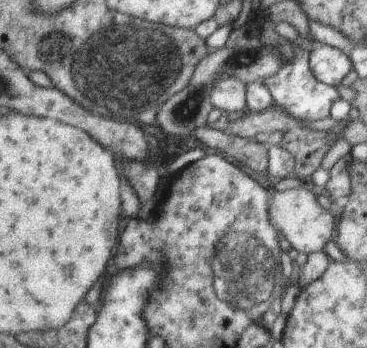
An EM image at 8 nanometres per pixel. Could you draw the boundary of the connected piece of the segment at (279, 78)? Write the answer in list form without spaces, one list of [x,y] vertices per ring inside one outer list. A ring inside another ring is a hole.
[[[307,49],[294,50],[291,60],[281,57],[280,69],[274,75],[261,79],[261,82],[271,93],[276,106],[282,106],[293,118],[298,120],[317,122],[317,120],[330,116],[331,106],[333,106],[333,102],[340,99],[340,95],[337,93],[336,87],[323,84],[313,76],[309,59],[310,51]]]

